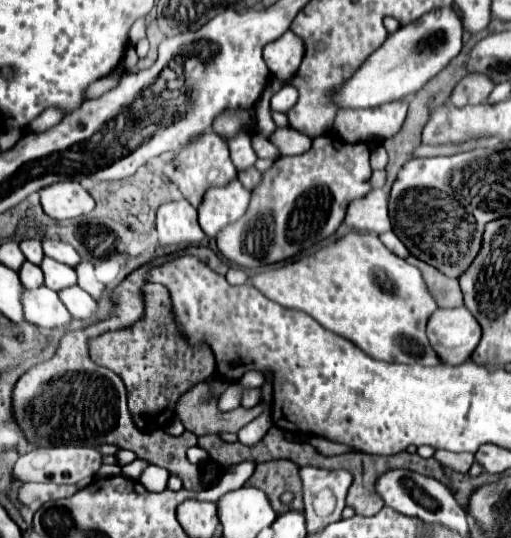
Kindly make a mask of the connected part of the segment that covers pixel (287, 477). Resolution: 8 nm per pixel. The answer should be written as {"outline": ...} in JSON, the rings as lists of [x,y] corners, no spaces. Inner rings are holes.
{"outline":[[[277,459],[267,463],[257,463],[253,475],[247,479],[245,487],[257,487],[269,495],[269,503],[277,515],[283,511],[303,511],[303,497],[301,497],[301,477],[299,477],[299,465],[289,459]],[[291,491],[295,493],[295,501],[289,505],[283,505],[279,501],[281,493]]]}

